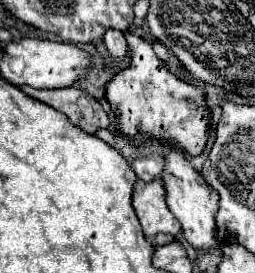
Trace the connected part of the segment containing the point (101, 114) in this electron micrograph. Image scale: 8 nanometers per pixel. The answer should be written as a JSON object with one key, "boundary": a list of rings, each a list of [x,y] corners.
{"boundary":[[[21,87],[23,93],[29,97],[35,97],[49,107],[63,111],[69,121],[77,127],[81,127],[87,133],[95,133],[99,127],[109,127],[109,117],[99,105],[99,101],[89,95],[83,89],[77,87],[67,87],[67,89],[33,89],[33,87]]]}

